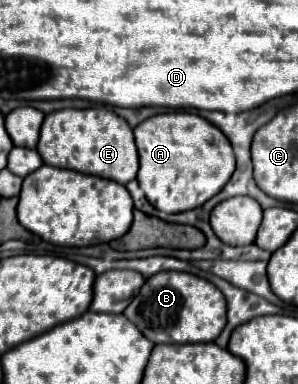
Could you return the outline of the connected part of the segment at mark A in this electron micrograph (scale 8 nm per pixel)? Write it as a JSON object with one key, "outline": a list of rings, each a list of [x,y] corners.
{"outline":[[[156,114],[134,128],[134,138],[140,156],[136,180],[148,202],[162,212],[186,212],[202,206],[226,186],[236,166],[230,140],[198,114]]]}

